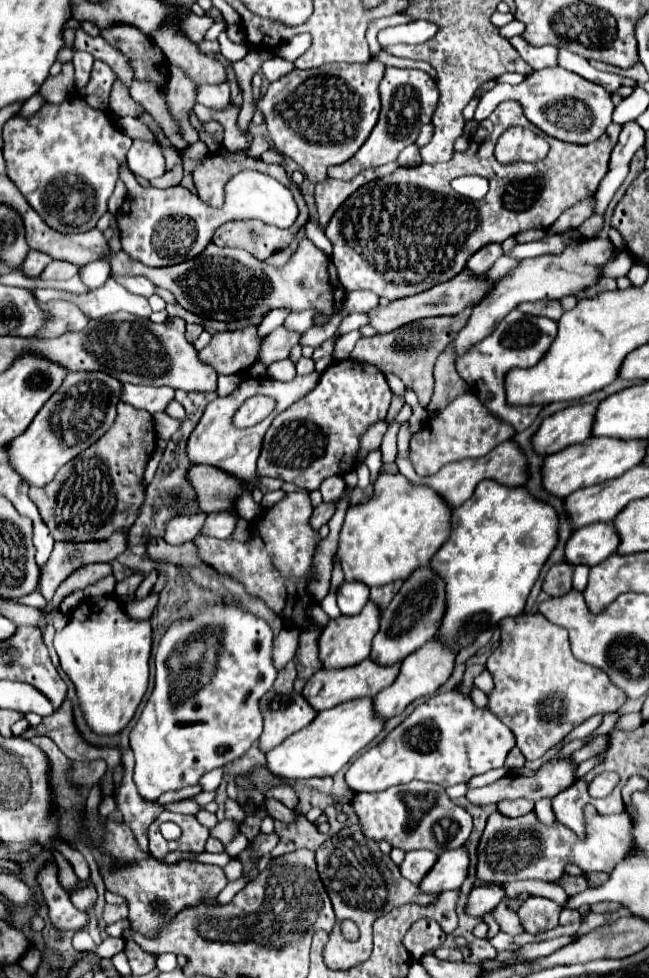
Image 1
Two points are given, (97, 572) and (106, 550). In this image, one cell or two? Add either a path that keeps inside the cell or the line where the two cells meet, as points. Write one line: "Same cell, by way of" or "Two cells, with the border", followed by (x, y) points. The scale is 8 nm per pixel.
Two cells, with the border (52, 601), (58, 586), (61, 586), (62, 582), (65, 582), (66, 578), (69, 578), (70, 574), (73, 574), (76, 570), (97, 563), (110, 563)

